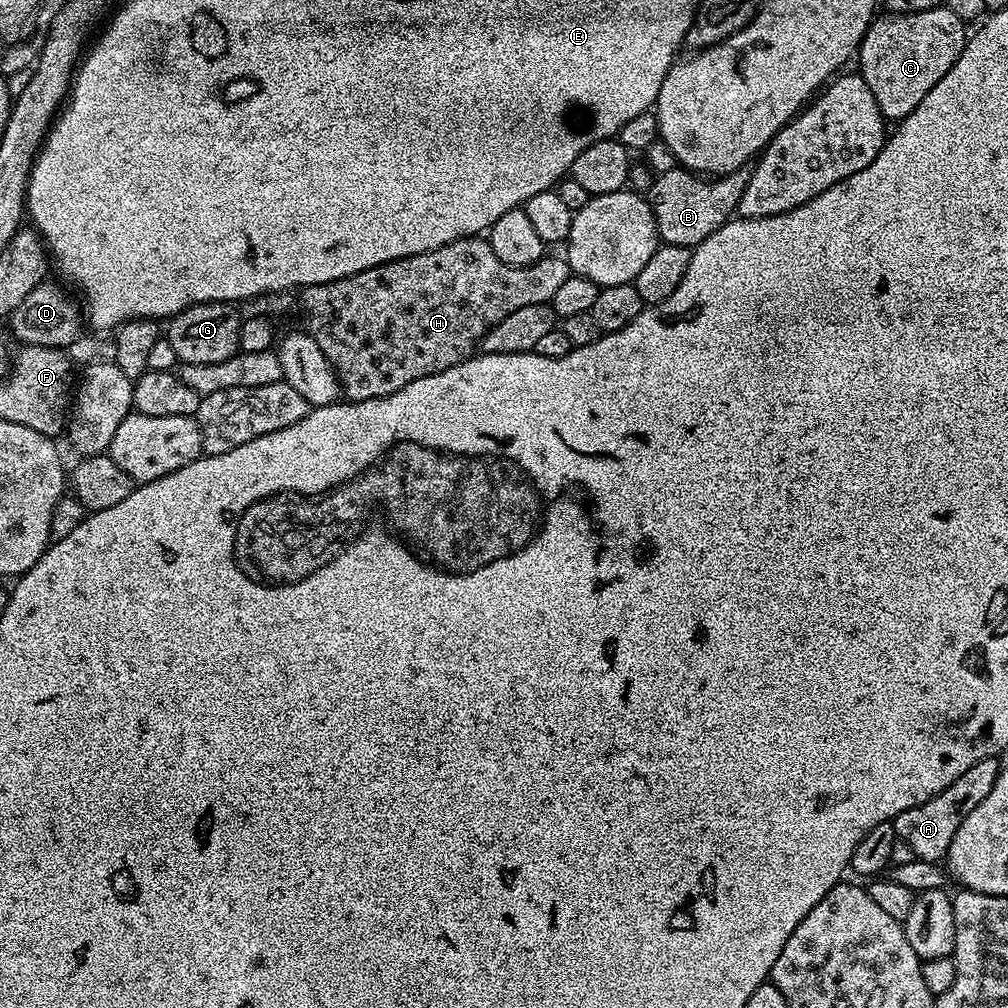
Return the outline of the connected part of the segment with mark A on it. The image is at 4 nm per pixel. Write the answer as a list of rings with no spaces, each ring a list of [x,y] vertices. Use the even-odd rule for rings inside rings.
[[[997,757],[982,758],[982,762],[974,762],[962,778],[954,778],[946,790],[934,794],[922,806],[910,806],[910,810],[902,810],[896,819],[891,821],[896,831],[896,839],[906,842],[910,846],[918,860],[940,862],[945,859],[950,850],[950,842],[954,842],[954,834],[958,834],[958,826],[990,790],[994,790],[994,782],[1000,773],[1000,761]]]

